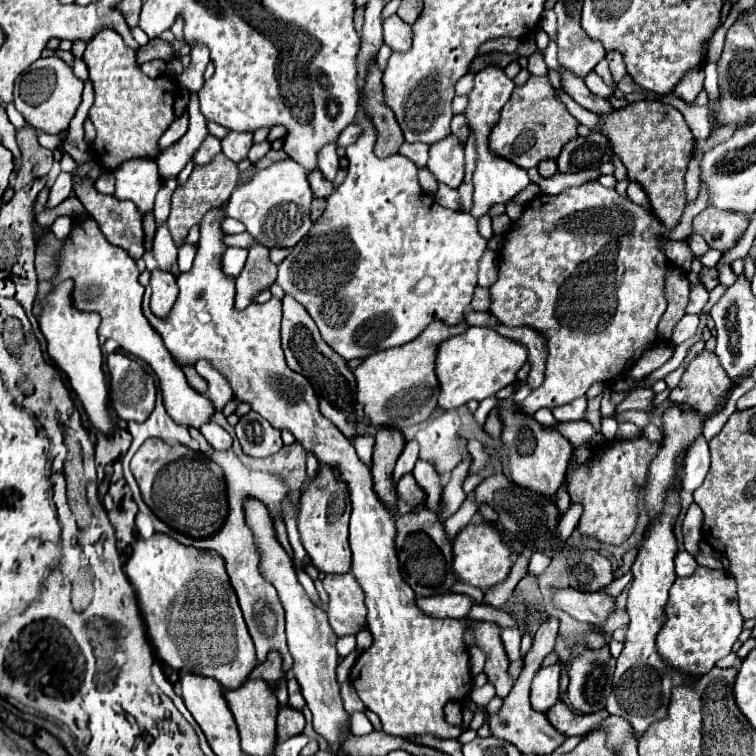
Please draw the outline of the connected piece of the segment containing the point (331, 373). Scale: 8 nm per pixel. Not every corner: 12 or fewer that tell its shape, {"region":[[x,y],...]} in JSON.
{"region":[[283,298],[289,368],[349,442],[369,436],[355,376],[307,310]]}

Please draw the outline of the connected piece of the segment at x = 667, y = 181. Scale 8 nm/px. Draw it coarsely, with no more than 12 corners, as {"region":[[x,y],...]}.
{"region":[[659,100],[599,114],[667,230],[685,210],[695,138]]}

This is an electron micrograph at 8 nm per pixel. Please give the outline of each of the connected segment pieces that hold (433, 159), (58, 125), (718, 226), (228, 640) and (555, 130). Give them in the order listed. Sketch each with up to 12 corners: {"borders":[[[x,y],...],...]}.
{"borders":[[[455,136],[431,144],[427,168],[457,188],[463,182],[463,146]],[[59,56],[23,72],[13,102],[39,132],[59,134],[83,94]],[[713,206],[699,212],[693,232],[719,252],[749,226],[747,216]],[[169,534],[125,566],[155,654],[227,690],[257,664],[221,556]],[[549,78],[517,86],[489,148],[521,168],[557,158],[579,122]]]}

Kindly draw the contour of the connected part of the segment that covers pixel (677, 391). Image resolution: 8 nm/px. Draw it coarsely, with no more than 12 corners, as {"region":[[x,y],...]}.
{"region":[[715,352],[691,360],[669,400],[717,414],[731,378]]}

